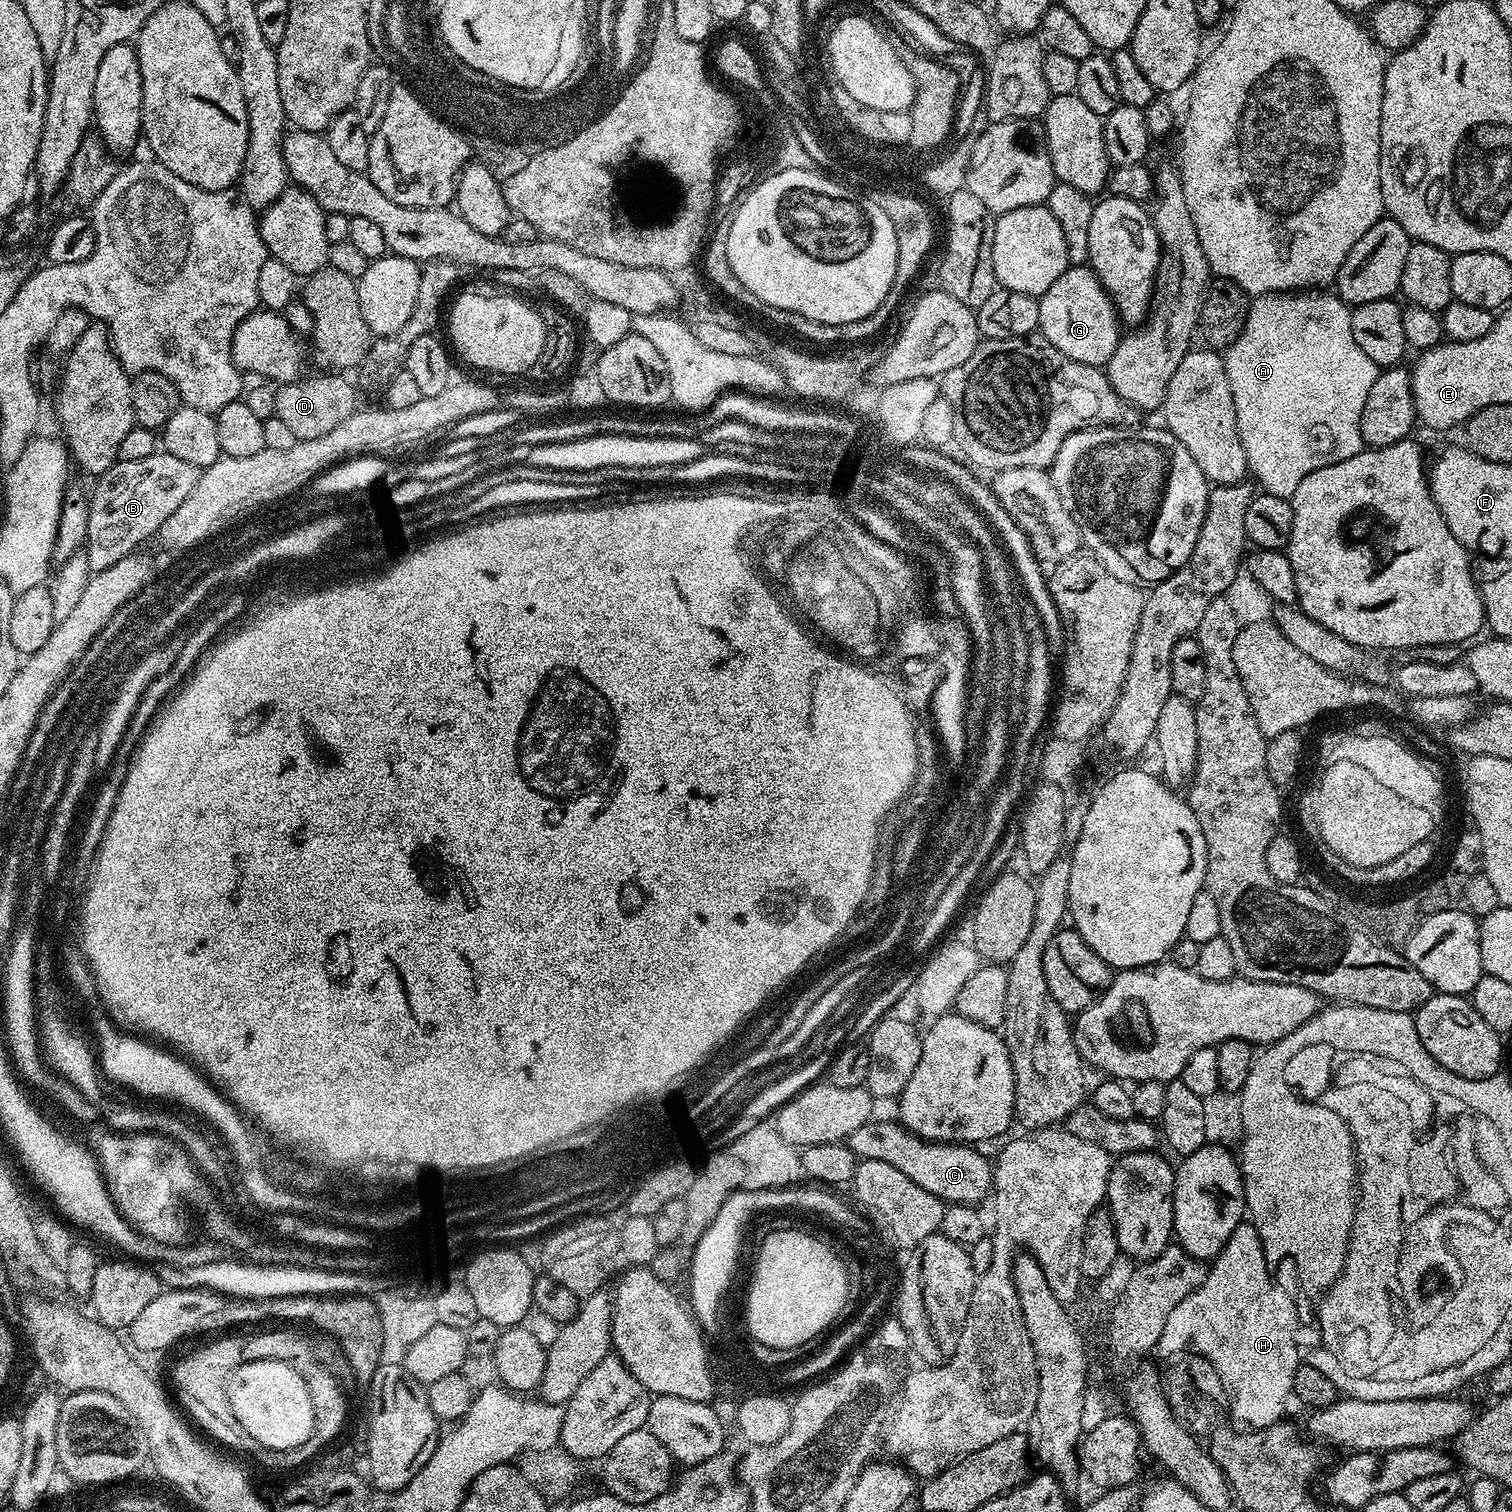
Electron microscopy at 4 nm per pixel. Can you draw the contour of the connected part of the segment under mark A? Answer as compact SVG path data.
M1327 291L1257 295L1248 305L1248 317L1238 338L1222 356L1233 395L1237 430L1248 460L1247 471L1256 475L1263 491L1275 496L1291 498L1306 474L1356 456L1365 447L1360 437L1360 419L1378 369L1354 342L1349 305L1339 296L1327 296L1324 292Z

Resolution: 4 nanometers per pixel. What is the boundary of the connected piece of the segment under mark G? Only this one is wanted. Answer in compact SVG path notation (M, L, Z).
M1069 266L1039 297L1039 302L1039 331L1044 332L1043 339L1047 343L1053 344L1074 362L1107 365L1110 354L1114 354L1121 340L1122 324L1112 306L1112 299L1091 267Z

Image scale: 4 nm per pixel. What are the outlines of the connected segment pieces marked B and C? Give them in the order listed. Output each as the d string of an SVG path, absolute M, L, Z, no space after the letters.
M157 450L151 456L137 460L117 460L116 465L103 472L95 481L96 489L88 500L88 537L86 551L93 573L103 574L108 567L114 566L120 559L126 559L137 551L143 540L153 539L159 527L170 516L183 499L194 490L194 482L198 470L190 462L182 462L182 458L174 458L174 454Z
M873 1118L867 1124L858 1126L856 1130L849 1133L846 1139L847 1146L860 1160L877 1160L878 1162L890 1162L894 1170L902 1170L908 1178L918 1182L924 1190L930 1190L940 1200L953 1204L979 1205L979 1200L989 1199L993 1191L992 1182L993 1165L980 1152L975 1152L975 1147L965 1146L960 1142L933 1142L924 1140L916 1136L915 1133L909 1132L903 1124L892 1120L879 1120Z

